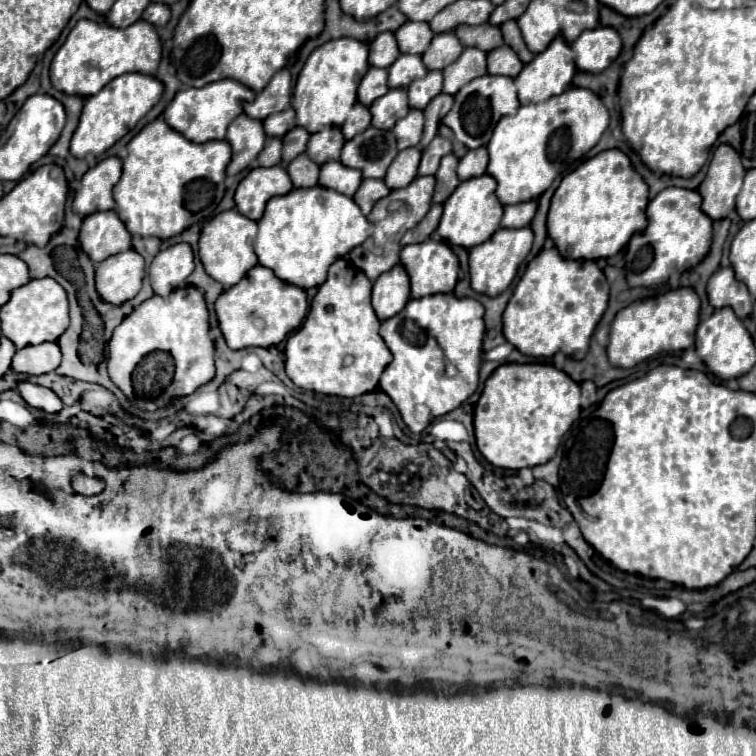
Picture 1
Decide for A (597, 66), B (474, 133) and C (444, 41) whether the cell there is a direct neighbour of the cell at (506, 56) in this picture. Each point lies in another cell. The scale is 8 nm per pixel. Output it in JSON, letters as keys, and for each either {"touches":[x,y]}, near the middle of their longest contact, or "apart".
{"A":"apart","B":{"touches":[500,75]},"C":"apart"}

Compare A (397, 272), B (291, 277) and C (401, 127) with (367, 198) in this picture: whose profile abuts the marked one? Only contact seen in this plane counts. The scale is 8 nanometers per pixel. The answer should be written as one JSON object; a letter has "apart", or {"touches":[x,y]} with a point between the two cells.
{"A":"apart","B":{"touches":[358,206]},"C":"apart"}

